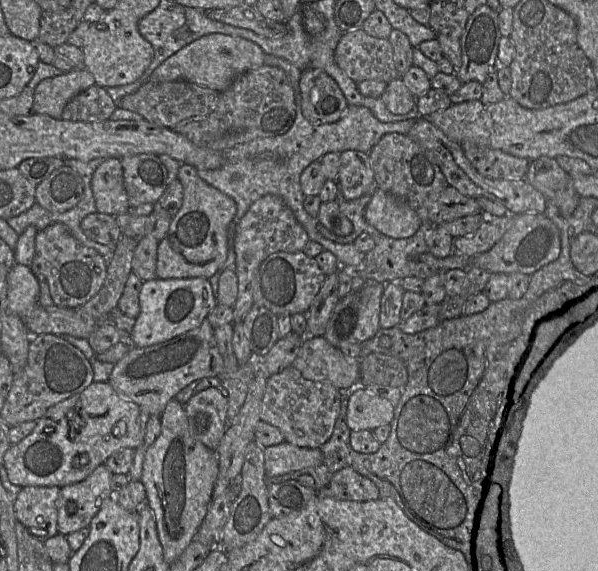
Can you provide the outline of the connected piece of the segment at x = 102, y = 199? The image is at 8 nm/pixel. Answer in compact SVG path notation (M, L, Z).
M105 159L94 172L91 187L98 212L117 216L129 211L120 159Z

